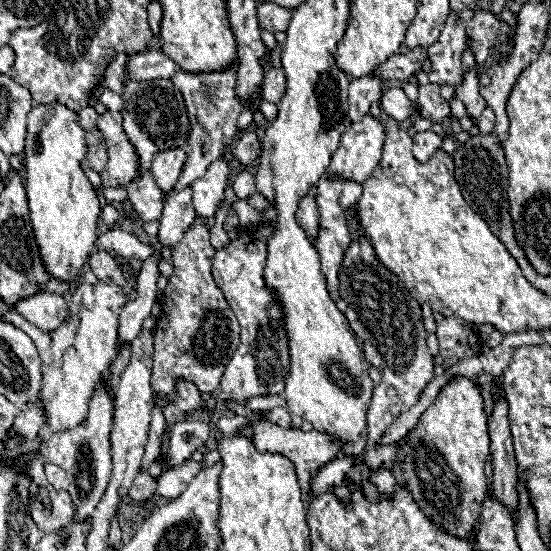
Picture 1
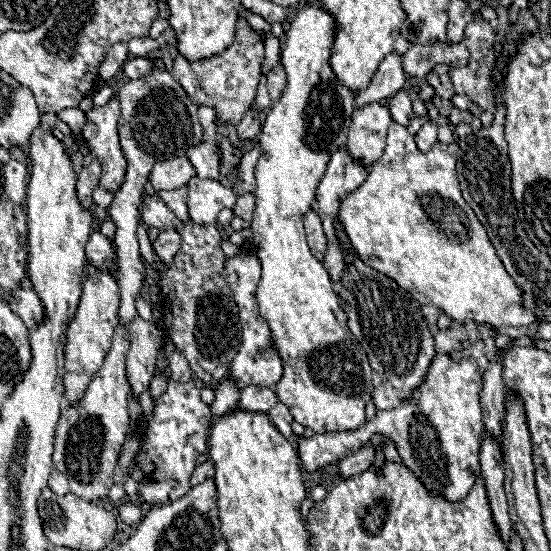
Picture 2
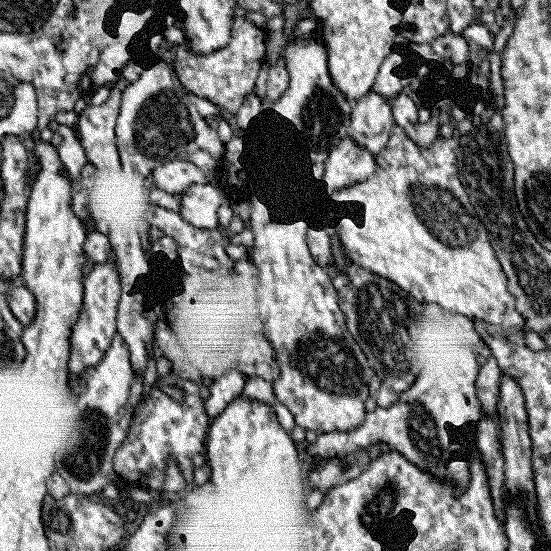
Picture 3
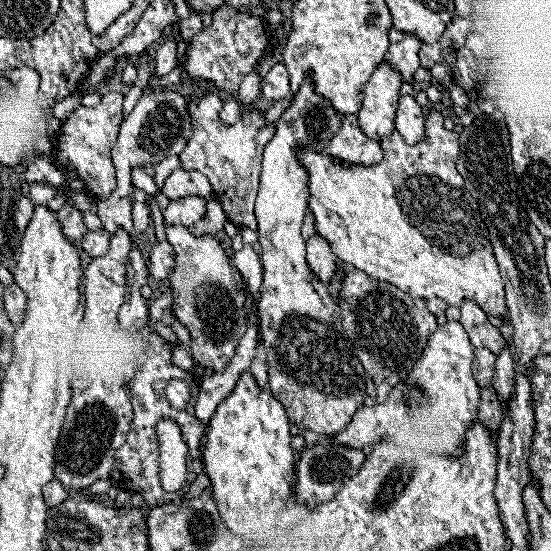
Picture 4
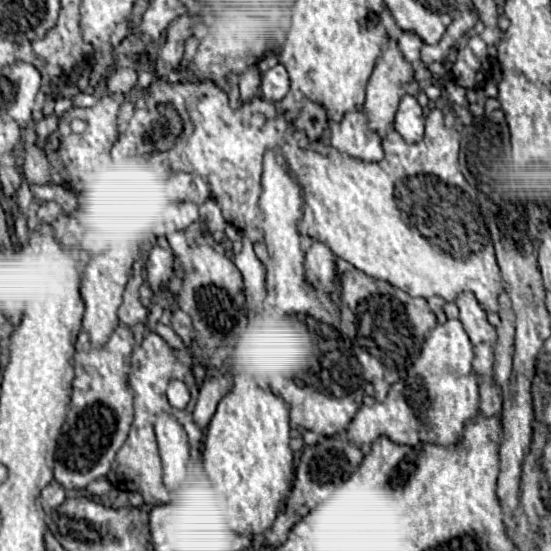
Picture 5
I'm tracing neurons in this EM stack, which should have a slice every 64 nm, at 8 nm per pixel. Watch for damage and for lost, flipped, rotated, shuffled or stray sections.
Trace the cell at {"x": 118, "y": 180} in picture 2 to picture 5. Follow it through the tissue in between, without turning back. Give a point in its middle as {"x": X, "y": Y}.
{"x": 83, "y": 161}

